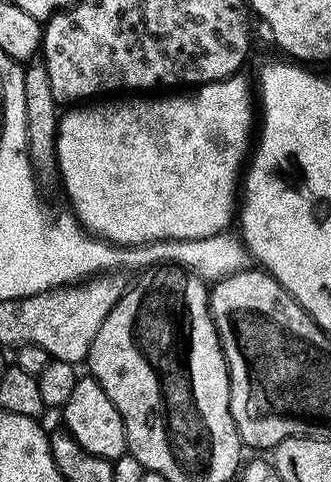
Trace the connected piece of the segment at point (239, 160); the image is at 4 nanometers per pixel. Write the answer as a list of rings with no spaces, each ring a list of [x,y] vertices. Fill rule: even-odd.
[[[236,73],[225,80],[199,85],[190,96],[168,96],[166,98],[120,98],[117,104],[108,102],[92,102],[87,106],[72,106],[68,113],[60,116],[60,125],[56,128],[56,167],[58,180],[64,183],[64,192],[72,203],[71,215],[75,216],[80,224],[94,236],[117,246],[144,246],[156,243],[159,240],[186,240],[194,241],[198,238],[216,236],[225,231],[234,218],[240,192],[242,171],[247,161],[254,134],[256,122],[256,108],[254,92],[250,90],[243,73]]]

